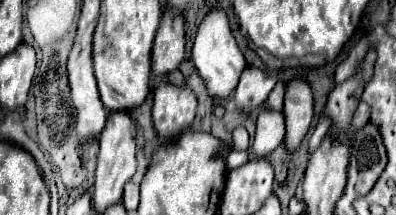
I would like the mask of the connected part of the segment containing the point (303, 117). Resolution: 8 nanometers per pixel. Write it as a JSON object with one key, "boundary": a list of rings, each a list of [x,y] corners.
{"boundary":[[[292,79],[286,85],[286,97],[284,97],[284,117],[286,117],[286,147],[292,151],[300,145],[302,137],[306,135],[312,117],[314,117],[314,105],[312,105],[312,91],[306,81]]]}

